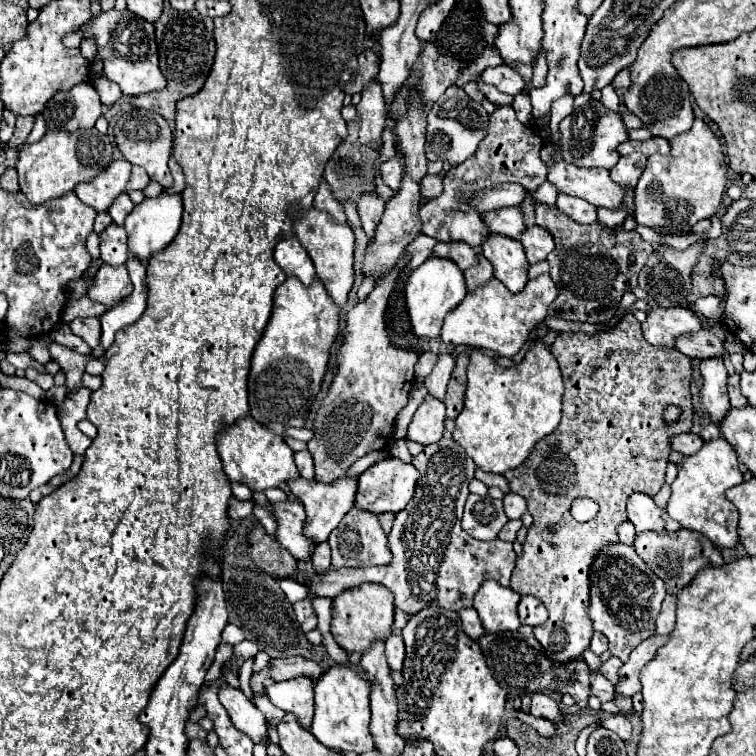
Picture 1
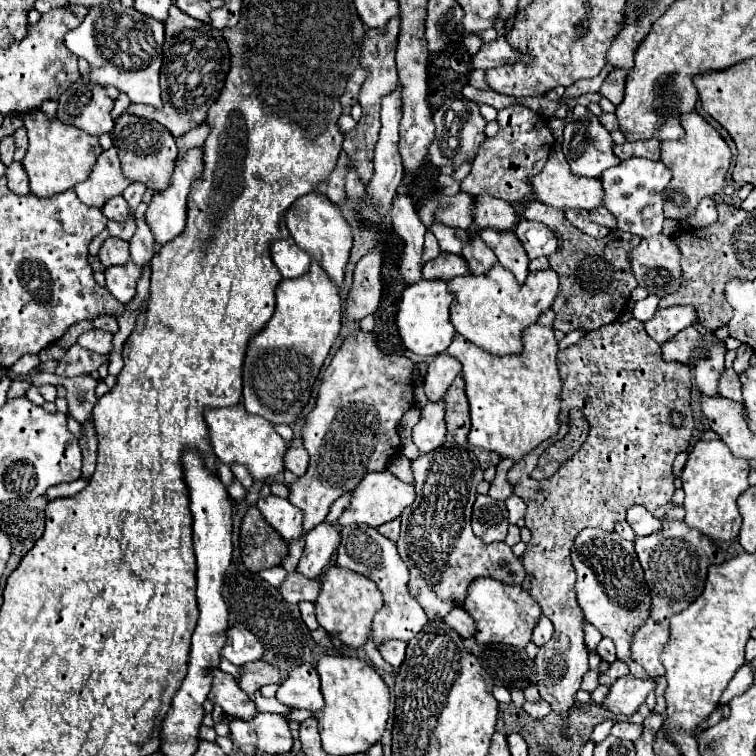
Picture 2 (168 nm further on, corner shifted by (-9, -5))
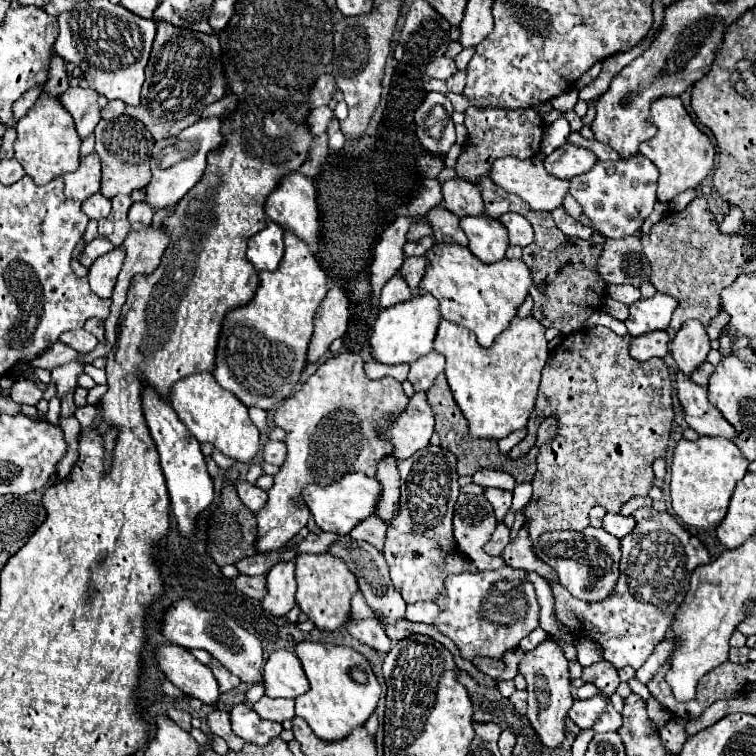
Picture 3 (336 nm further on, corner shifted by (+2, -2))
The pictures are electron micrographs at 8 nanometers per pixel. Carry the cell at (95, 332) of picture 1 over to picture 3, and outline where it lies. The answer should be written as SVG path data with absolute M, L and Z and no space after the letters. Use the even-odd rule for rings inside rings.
M83 328L81 330L69 330L69 332L61 334L59 340L65 342L67 346L75 348L77 352L91 352L99 344L99 340L93 334L89 334L87 330L83 330Z

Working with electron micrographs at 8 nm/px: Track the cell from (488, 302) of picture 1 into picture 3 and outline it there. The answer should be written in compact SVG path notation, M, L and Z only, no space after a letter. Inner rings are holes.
M437 244L425 256L431 260L431 266L421 280L419 292L433 294L439 300L439 310L445 320L475 332L479 344L483 348L491 348L495 338L517 316L521 300L525 300L529 294L529 284L533 286L529 266L525 266L523 260L509 258L495 264L483 264L471 254L469 248L457 244Z

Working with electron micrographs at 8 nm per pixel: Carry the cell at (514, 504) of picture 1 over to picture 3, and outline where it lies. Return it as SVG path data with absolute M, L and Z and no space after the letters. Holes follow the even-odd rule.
M487 488L485 490L485 498L491 502L493 510L495 510L495 516L499 522L503 522L509 506L511 506L511 498L513 494L509 490L501 490L501 488Z

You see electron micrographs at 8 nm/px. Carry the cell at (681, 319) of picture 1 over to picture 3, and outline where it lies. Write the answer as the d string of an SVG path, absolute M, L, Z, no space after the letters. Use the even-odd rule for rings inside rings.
M655 294L653 298L639 298L629 306L629 318L625 326L631 336L641 336L655 330L667 330L673 310L677 308L677 300L665 294Z

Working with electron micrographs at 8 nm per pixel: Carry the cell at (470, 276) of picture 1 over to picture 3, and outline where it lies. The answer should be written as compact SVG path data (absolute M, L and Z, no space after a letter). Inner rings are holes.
M435 206L433 210L429 210L427 218L433 228L433 238L439 244L461 244L461 246L469 244L465 232L459 226L459 216L451 214L447 208Z

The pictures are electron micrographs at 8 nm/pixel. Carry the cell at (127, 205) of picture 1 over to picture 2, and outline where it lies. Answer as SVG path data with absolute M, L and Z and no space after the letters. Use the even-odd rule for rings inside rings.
M122 195L112 197L112 199L108 199L108 201L104 203L102 213L104 213L108 219L112 219L112 221L124 221L124 217L128 217L128 203L124 201Z

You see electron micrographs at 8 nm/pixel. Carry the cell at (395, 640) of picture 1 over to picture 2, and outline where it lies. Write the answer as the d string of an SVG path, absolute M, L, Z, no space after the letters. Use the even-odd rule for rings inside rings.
M384 641L378 645L380 655L384 657L386 663L390 663L394 669L400 667L400 663L404 661L404 651L406 651L406 641Z

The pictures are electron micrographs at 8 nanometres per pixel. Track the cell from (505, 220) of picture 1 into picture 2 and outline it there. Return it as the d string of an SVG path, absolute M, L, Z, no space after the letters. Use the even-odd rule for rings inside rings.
M488 193L474 197L472 217L476 229L490 227L496 231L512 231L516 227L516 209L510 203L496 199Z

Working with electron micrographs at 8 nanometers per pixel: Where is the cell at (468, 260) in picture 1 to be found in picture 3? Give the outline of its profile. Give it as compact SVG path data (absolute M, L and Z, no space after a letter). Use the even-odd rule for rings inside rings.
M415 256L413 258L405 258L405 262L401 264L401 272L407 278L407 284L409 284L409 288L413 292L419 288L427 266L429 266L429 260L425 256L421 256L421 258L415 258Z

